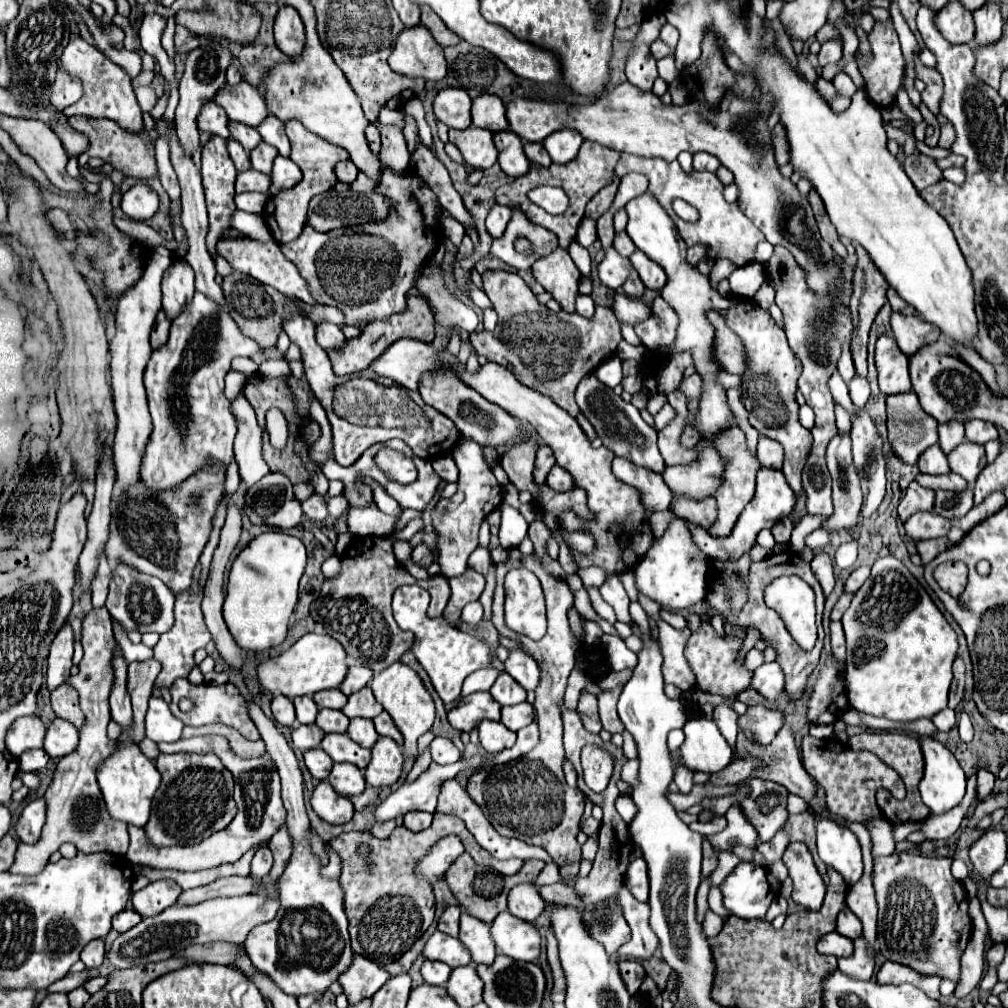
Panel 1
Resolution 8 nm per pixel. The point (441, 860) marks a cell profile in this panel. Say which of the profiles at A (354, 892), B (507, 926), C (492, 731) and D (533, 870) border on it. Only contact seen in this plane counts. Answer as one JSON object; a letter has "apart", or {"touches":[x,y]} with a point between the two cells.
{"A":{"touches":[430,850]},"B":"apart","C":"apart","D":{"touches":[451,864]}}

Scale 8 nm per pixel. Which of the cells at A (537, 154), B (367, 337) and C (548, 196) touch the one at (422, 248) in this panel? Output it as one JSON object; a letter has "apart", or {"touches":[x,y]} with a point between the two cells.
{"A":"apart","B":{"touches":[391,314]},"C":"apart"}

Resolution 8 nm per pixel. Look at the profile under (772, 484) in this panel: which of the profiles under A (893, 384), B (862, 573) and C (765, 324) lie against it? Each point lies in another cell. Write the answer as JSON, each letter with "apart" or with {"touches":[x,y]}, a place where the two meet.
{"A":"apart","B":"apart","C":{"touches":[788,484]}}

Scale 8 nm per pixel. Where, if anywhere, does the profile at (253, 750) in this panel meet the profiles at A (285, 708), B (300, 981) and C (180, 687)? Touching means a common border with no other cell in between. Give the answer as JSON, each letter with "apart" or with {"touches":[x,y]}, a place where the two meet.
{"A":"apart","B":{"touches":[264,743]},"C":{"touches":[242,734]}}

